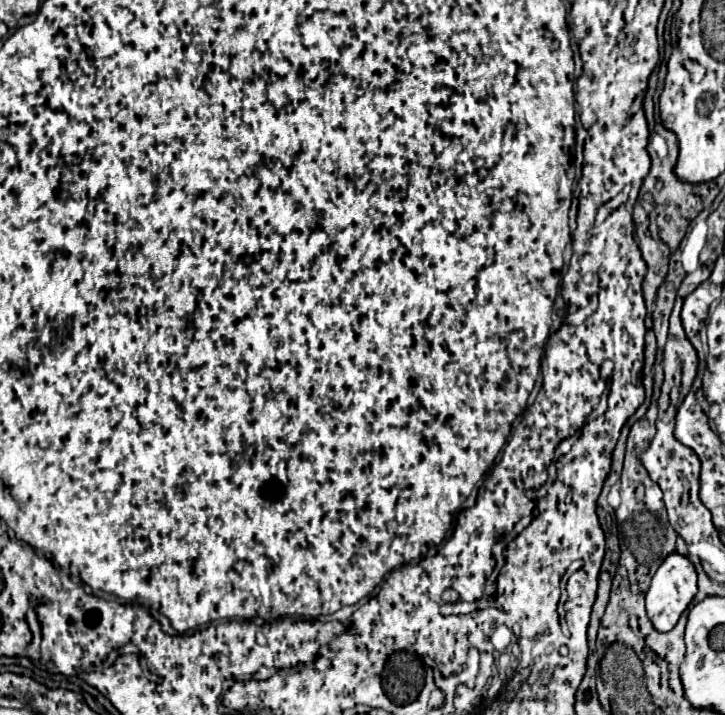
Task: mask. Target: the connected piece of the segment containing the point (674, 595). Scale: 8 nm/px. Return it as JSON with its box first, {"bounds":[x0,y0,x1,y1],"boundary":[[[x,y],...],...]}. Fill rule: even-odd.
{"bounds":[646,553,698,633],"boundary":[[[678,553],[668,555],[668,559],[664,559],[664,563],[654,573],[650,589],[646,593],[646,611],[648,611],[648,617],[654,625],[654,629],[660,631],[660,633],[670,631],[678,623],[680,615],[692,603],[696,591],[698,591],[698,587],[696,587],[696,569],[690,563],[690,559],[684,557],[684,555],[678,555]]]}

